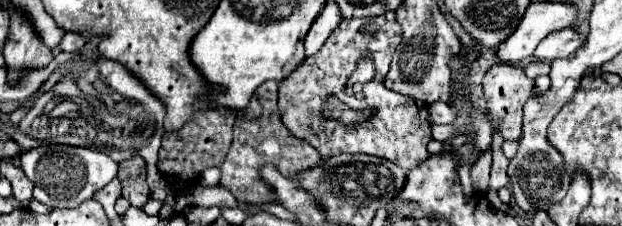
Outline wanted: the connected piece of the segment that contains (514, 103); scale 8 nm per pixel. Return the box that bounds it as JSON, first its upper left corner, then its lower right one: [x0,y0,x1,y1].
[483,64,535,140]

